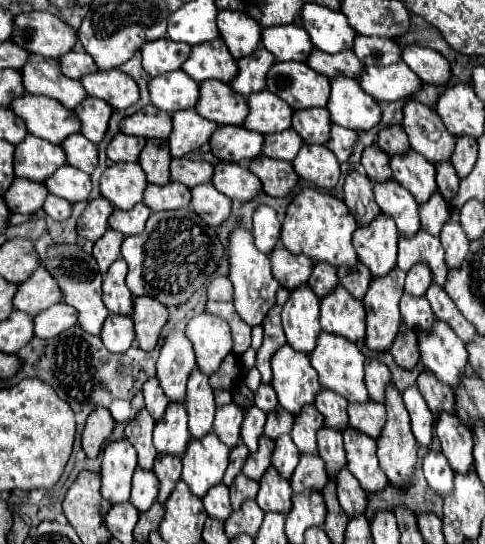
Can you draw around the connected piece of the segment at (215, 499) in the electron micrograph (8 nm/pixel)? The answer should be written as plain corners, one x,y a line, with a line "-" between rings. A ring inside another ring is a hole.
219,483
217,487
209,489
203,497
203,505
209,513
209,517
219,519
219,521
227,521
227,517
231,515
231,503
229,503
229,489

